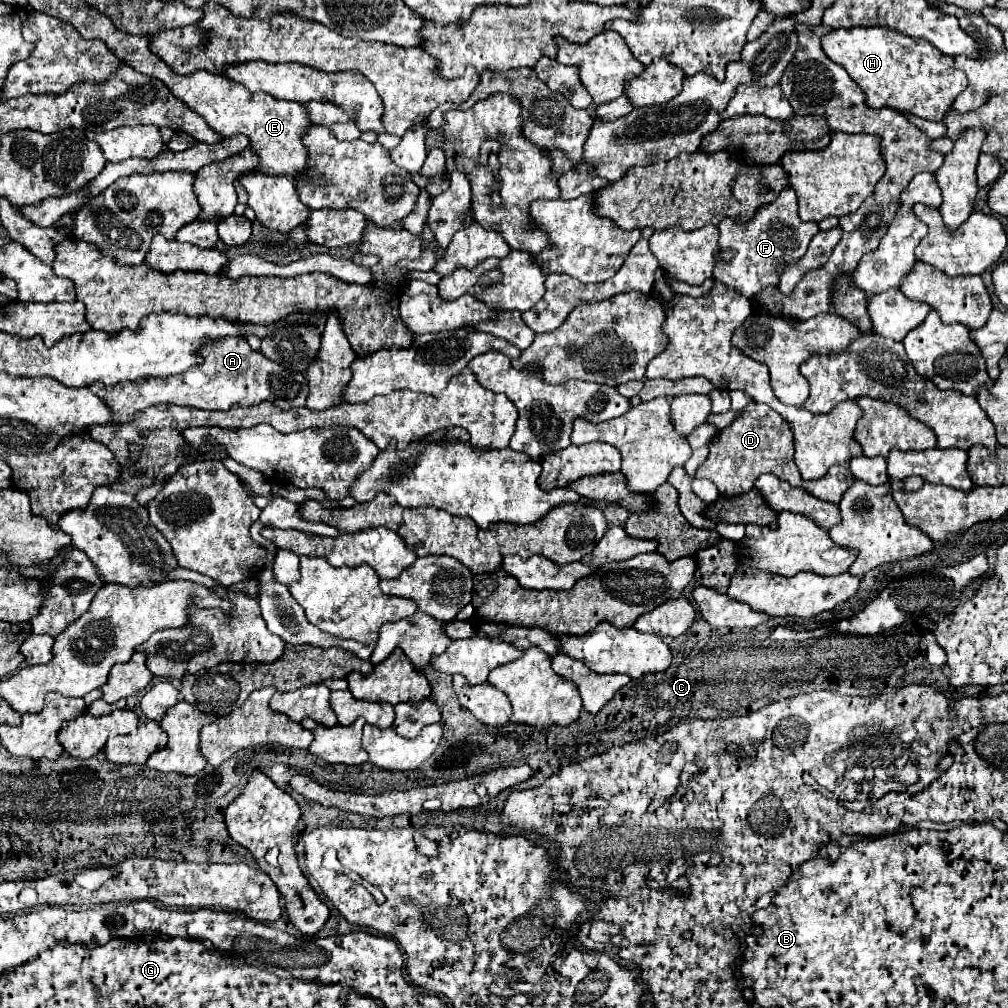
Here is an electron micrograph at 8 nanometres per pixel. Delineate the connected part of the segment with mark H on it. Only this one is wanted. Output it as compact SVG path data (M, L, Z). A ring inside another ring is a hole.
M835 29L821 37L821 47L831 61L839 63L849 77L859 83L867 97L867 105L873 109L893 107L927 121L943 121L955 97L967 87L965 73L953 67L951 57L939 53L929 41L915 41L893 29Z

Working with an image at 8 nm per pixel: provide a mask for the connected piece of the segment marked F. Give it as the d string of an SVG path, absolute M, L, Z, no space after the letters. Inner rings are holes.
M787 187L779 193L779 197L773 203L761 205L751 221L737 223L737 221L725 217L719 223L719 231L721 231L719 247L723 251L733 249L735 255L731 261L719 259L715 263L713 279L721 281L723 285L727 285L731 289L737 289L745 297L753 297L753 295L761 293L767 285L779 283L779 273L787 265L799 261L805 255L807 245L809 245L811 237L819 231L819 227L817 227L817 223L811 223L811 221L805 223L799 219L795 191L791 187Z

